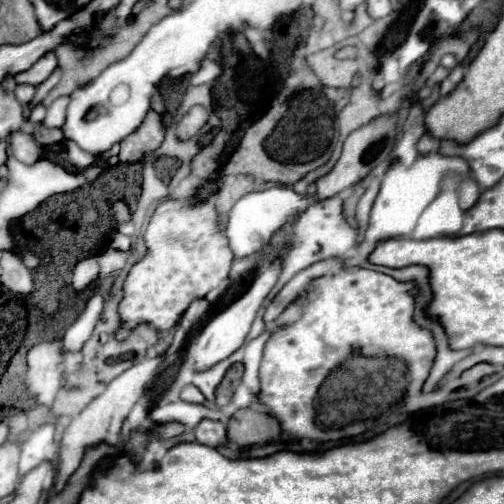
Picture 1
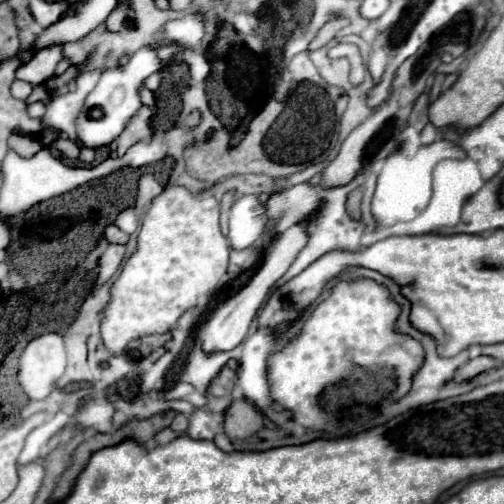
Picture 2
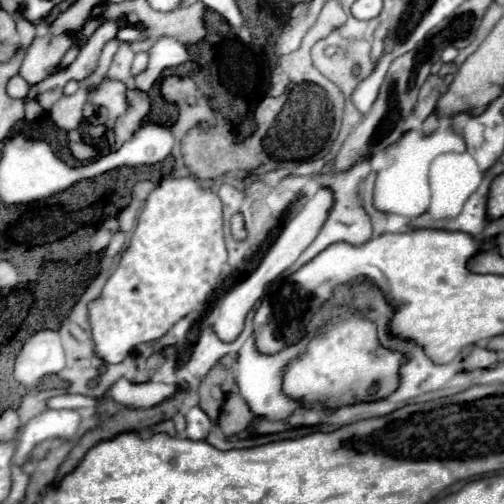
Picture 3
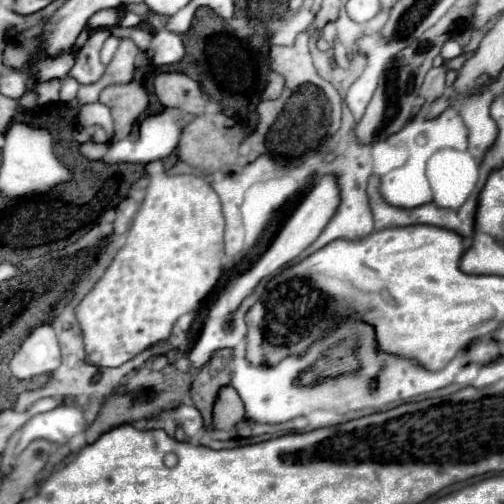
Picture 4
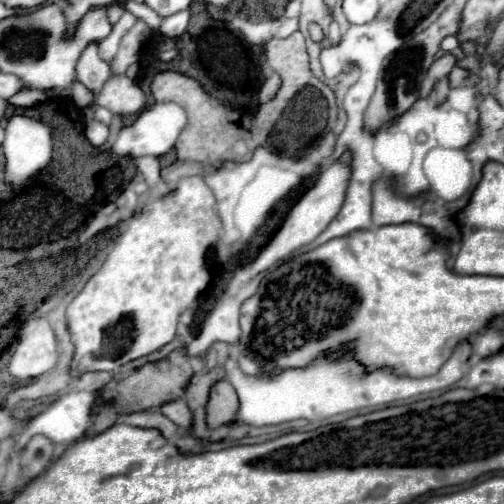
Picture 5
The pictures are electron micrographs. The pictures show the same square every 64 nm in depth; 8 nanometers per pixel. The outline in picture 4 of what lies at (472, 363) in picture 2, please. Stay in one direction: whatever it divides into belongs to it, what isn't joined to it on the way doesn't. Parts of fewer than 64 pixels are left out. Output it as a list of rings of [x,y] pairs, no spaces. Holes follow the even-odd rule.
[[[476,340],[468,346],[468,362],[492,362],[500,356],[500,346],[496,340]]]

